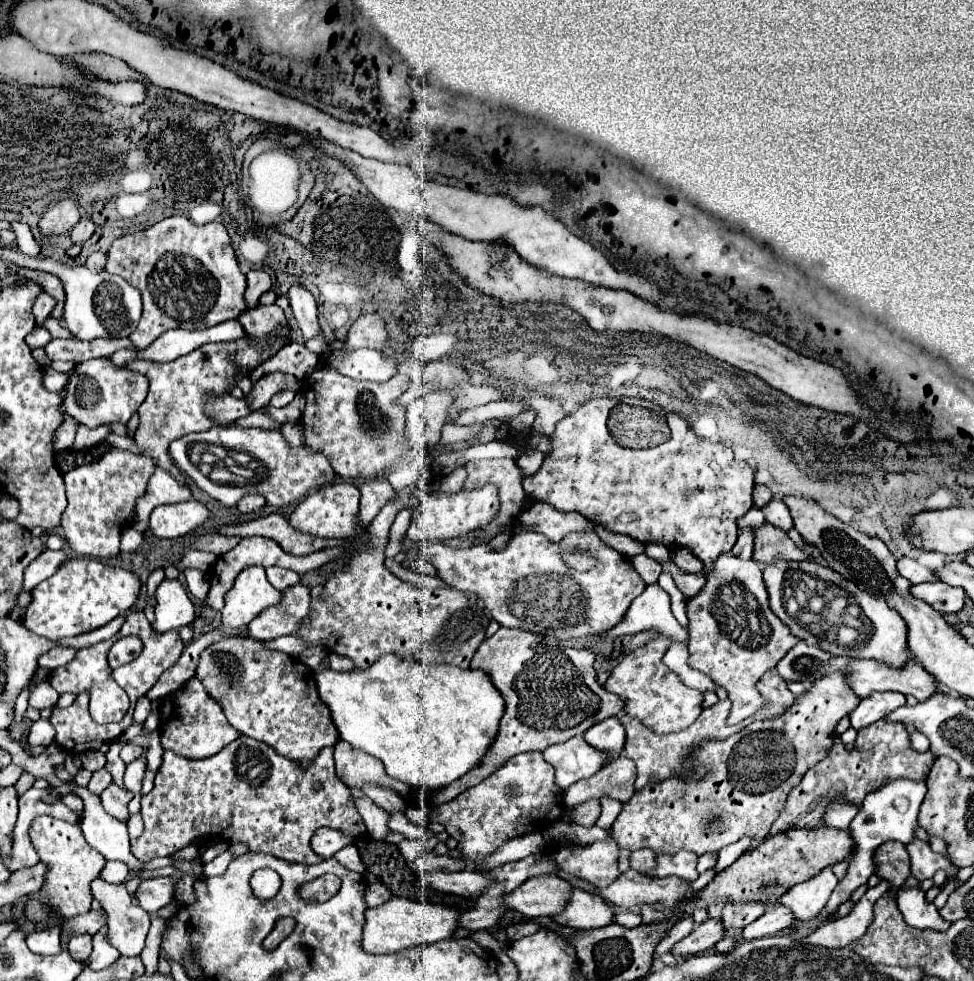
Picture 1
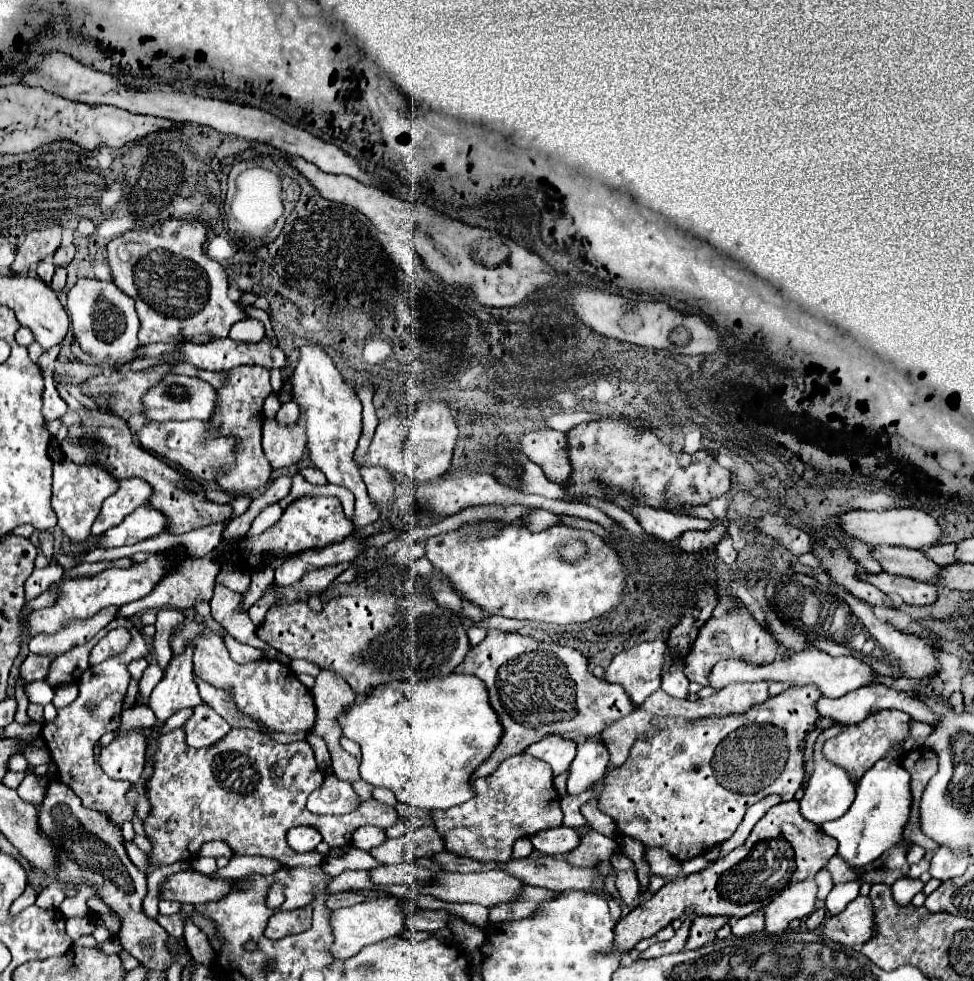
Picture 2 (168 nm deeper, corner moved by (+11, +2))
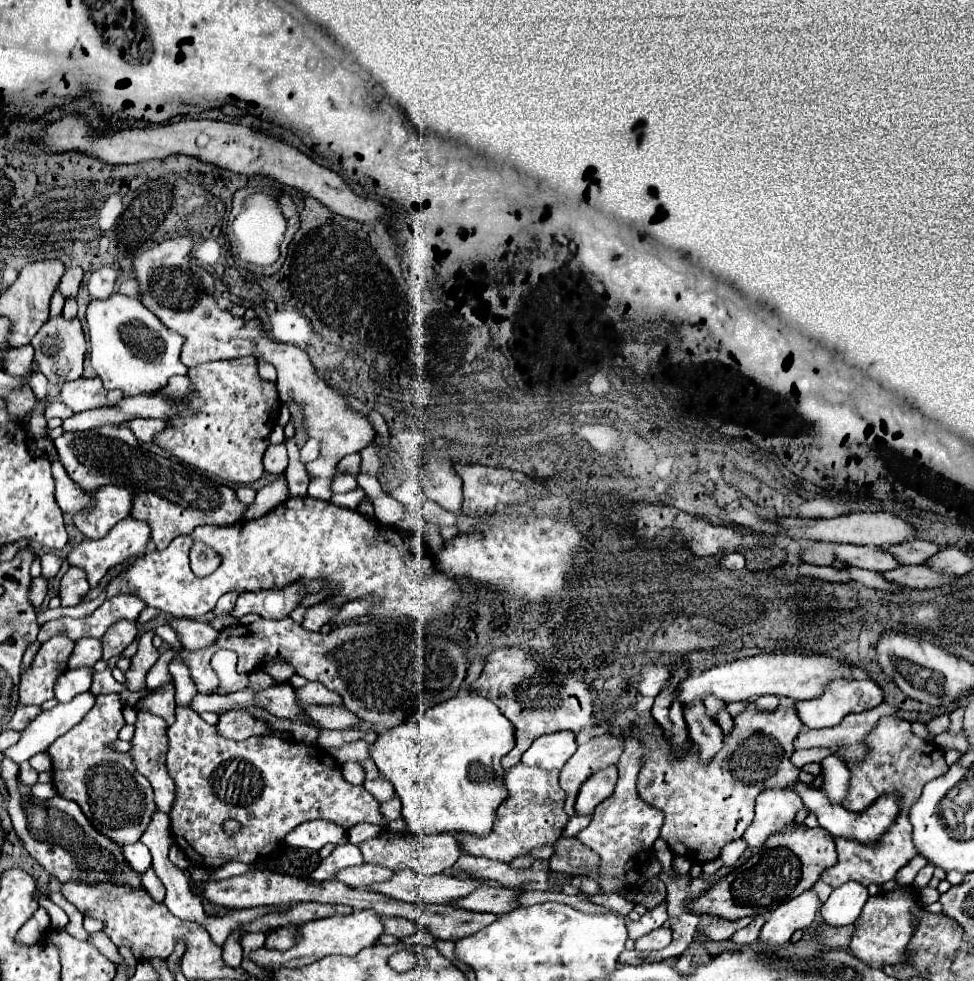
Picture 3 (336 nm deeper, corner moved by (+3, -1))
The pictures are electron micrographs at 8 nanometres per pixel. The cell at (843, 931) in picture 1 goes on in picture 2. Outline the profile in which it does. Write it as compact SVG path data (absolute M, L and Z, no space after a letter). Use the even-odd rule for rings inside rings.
M858 896L852 900L844 912L830 916L822 928L824 936L846 946L862 946L876 932L874 906L868 896Z

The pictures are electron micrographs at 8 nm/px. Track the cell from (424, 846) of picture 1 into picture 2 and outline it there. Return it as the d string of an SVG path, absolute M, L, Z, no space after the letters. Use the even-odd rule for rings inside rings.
M430 824L430 826L420 826L404 836L388 838L380 846L370 848L370 854L382 864L398 864L398 862L416 864L416 860L420 860L422 856L432 858L442 850L444 850L444 840Z

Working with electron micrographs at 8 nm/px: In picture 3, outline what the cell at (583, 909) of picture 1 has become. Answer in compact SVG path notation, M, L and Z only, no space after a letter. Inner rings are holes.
M482 887L478 891L472 891L468 897L454 903L456 907L462 907L466 911L478 911L478 913L494 913L504 915L520 907L518 903L520 893L506 887Z

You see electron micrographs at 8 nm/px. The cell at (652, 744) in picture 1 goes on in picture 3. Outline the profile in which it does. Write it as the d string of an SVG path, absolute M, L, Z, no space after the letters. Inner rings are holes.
M614 735L594 737L588 743L580 745L578 751L568 759L568 763L560 771L560 787L566 791L564 811L574 815L574 801L580 785L596 771L606 765L616 765L624 751L624 743Z

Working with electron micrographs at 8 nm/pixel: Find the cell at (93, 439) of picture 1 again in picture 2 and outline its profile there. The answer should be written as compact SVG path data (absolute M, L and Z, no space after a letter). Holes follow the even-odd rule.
M54 364L50 366L44 366L40 368L42 376L44 376L44 390L42 390L42 416L46 420L54 420L54 418L60 418L66 410L66 404L64 400L60 398L58 390L56 390L56 384L54 384Z

